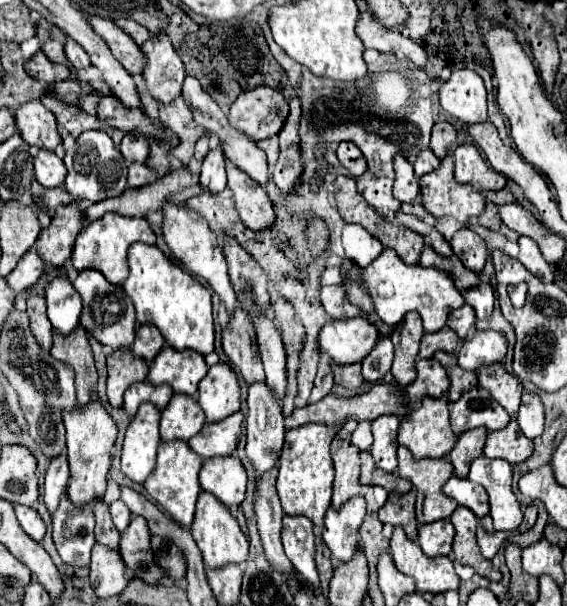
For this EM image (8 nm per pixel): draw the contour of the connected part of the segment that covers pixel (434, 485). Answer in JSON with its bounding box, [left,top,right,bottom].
[399,447,457,523]

